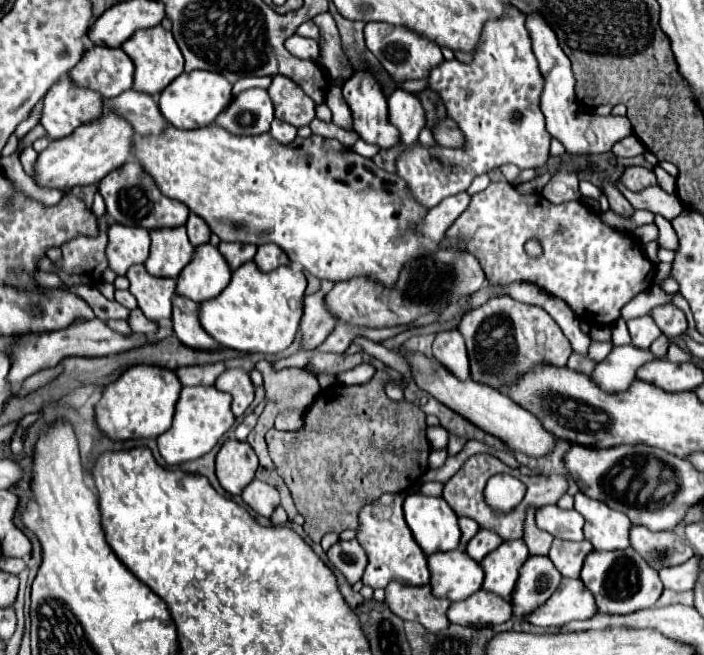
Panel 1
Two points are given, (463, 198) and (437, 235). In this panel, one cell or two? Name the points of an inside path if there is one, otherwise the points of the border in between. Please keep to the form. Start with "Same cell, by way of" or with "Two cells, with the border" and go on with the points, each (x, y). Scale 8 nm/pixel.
Same cell, by way of (461, 207), (437, 233)

